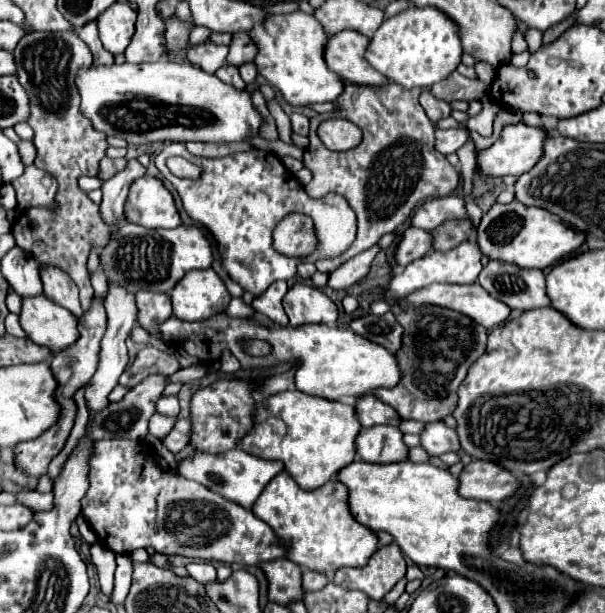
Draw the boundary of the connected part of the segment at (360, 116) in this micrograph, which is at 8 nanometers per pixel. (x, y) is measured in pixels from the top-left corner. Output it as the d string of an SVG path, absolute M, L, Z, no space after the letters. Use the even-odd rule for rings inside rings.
M389 82L383 88L347 84L345 92L335 100L341 108L333 114L315 114L311 118L309 146L303 154L305 168L311 170L313 180L305 186L311 198L321 198L327 192L337 192L347 198L357 216L357 238L349 252L333 258L319 260L315 266L323 274L331 274L341 264L373 248L383 234L395 232L413 210L431 196L447 196L459 184L459 172L443 154L435 150L435 128L419 104L421 88L401 88ZM327 118L345 118L357 124L363 132L359 146L347 152L331 152L317 136L317 126Z

